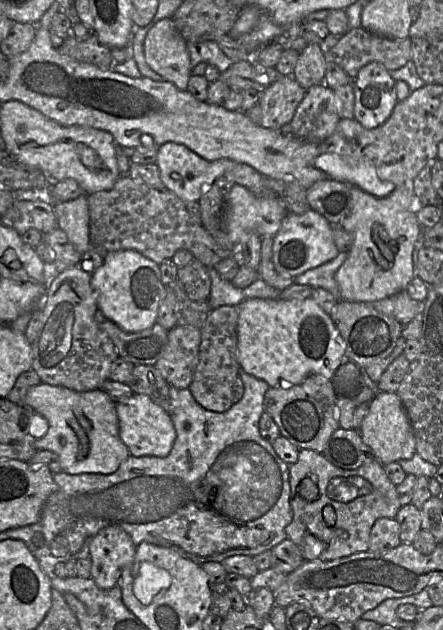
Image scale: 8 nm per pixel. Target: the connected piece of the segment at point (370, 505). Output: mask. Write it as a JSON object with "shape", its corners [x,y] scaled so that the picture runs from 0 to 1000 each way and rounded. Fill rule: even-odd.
{"shape":[[[677,713],[673,732],[655,738],[655,798],[661,824],[646,837],[648,852],[677,868],[688,890],[686,867],[709,863],[711,859],[734,863],[718,884],[727,890],[831,875],[835,844],[847,827],[856,822],[892,822],[905,805],[894,771],[876,759],[867,738],[853,730],[833,732],[799,746],[779,746],[749,737],[727,719],[702,713]],[[691,759],[702,760],[720,776],[720,789],[711,795],[693,795],[677,783],[677,771]]]}

